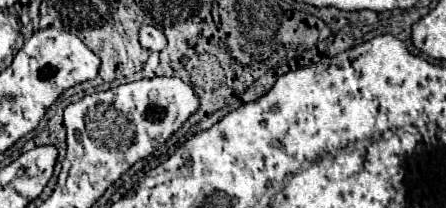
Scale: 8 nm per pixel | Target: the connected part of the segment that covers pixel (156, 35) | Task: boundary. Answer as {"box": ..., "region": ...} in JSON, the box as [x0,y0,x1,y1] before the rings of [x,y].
{"box":[140,25,166,51],"region":[[[150,25],[140,27],[140,45],[150,51],[162,51],[166,47],[166,37],[162,31]]]}

